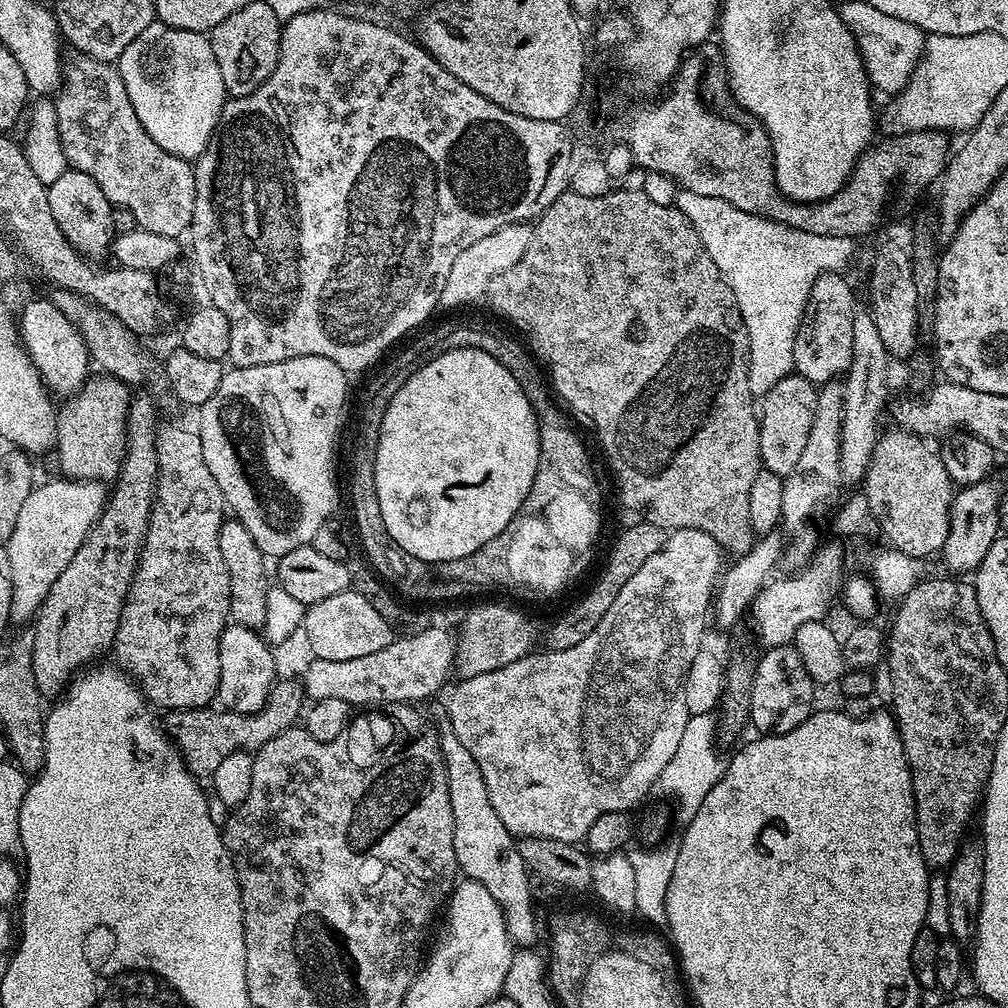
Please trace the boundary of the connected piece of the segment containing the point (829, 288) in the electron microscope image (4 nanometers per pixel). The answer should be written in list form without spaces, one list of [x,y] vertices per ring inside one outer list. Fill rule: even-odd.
[[[824,273],[813,284],[804,317],[798,326],[793,348],[795,375],[817,386],[840,380],[847,373],[854,354],[854,318],[858,311],[856,296],[848,285],[847,275]]]

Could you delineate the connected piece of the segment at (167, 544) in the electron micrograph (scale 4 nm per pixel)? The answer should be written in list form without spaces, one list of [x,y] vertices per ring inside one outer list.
[[[168,428],[164,432],[163,429],[158,436],[158,451],[158,495],[144,545],[140,547],[140,564],[118,622],[115,663],[136,681],[153,705],[161,704],[164,710],[207,708],[217,699],[220,639],[230,623],[230,574],[226,574],[226,562],[218,546],[226,505],[218,482],[214,482],[214,474],[210,474],[210,466],[206,466],[206,458],[202,458],[202,442],[195,431]]]

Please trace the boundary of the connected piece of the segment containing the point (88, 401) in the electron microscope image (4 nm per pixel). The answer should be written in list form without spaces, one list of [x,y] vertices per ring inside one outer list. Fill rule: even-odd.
[[[107,374],[85,379],[76,393],[63,401],[56,417],[55,459],[59,471],[86,482],[91,480],[115,481],[120,475],[120,463],[128,447],[128,406],[130,388],[124,381]]]

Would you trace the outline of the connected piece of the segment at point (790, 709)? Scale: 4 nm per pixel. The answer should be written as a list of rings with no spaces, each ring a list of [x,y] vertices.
[[[781,642],[769,647],[767,651],[754,664],[756,673],[750,690],[750,724],[760,734],[789,732],[812,715],[817,685],[810,674],[806,674],[806,665],[802,658],[798,658],[798,650],[791,643]]]

